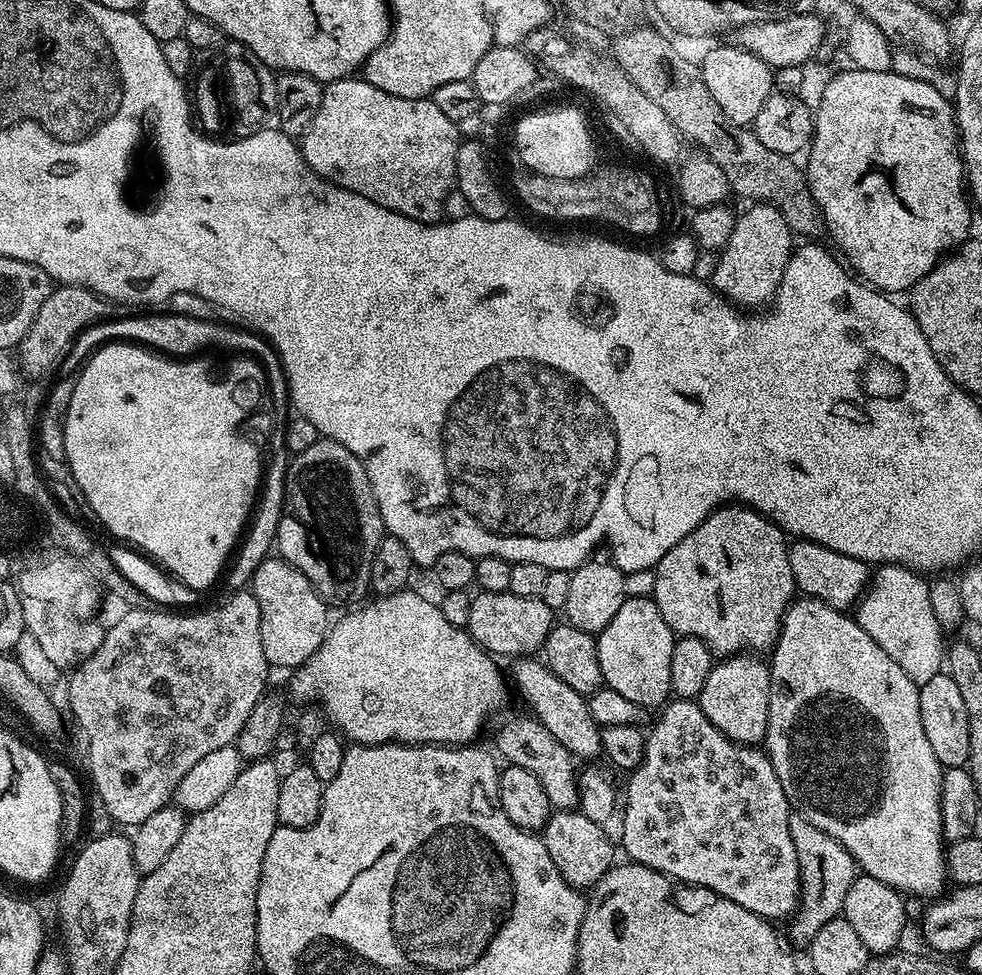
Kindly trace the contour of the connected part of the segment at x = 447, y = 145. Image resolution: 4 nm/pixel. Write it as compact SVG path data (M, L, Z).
M345 78L324 84L318 114L314 114L298 143L305 162L323 180L339 184L354 194L362 194L362 198L370 198L378 206L406 218L434 224L445 215L444 203L454 192L456 155L461 139L457 125L446 118L438 106L434 106L431 98L398 98L394 94L386 94L386 90L378 90L378 86L370 86L370 82L363 78Z

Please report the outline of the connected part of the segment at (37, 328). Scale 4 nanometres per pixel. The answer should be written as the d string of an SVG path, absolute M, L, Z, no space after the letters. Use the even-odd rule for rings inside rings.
M62 284L53 287L52 293L42 302L42 310L34 318L30 330L18 345L18 363L23 375L44 376L52 372L64 360L64 355L72 348L76 335L92 327L97 321L104 322L113 315L114 305L111 300L106 300L77 284Z

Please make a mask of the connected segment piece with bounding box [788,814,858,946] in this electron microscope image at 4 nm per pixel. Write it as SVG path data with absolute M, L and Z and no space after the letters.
M793 814L788 821L800 867L800 903L790 920L790 940L793 945L808 946L825 922L835 920L843 913L846 894L858 875L858 869L852 855L840 843L830 838L830 834L818 830L818 826L806 822L804 816Z

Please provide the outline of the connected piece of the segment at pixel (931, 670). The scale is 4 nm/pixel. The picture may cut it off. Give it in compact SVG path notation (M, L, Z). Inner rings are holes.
M903 564L879 565L854 608L854 618L862 630L906 670L917 686L930 682L946 664L946 640L934 616L934 606L930 606L928 583L921 573Z

